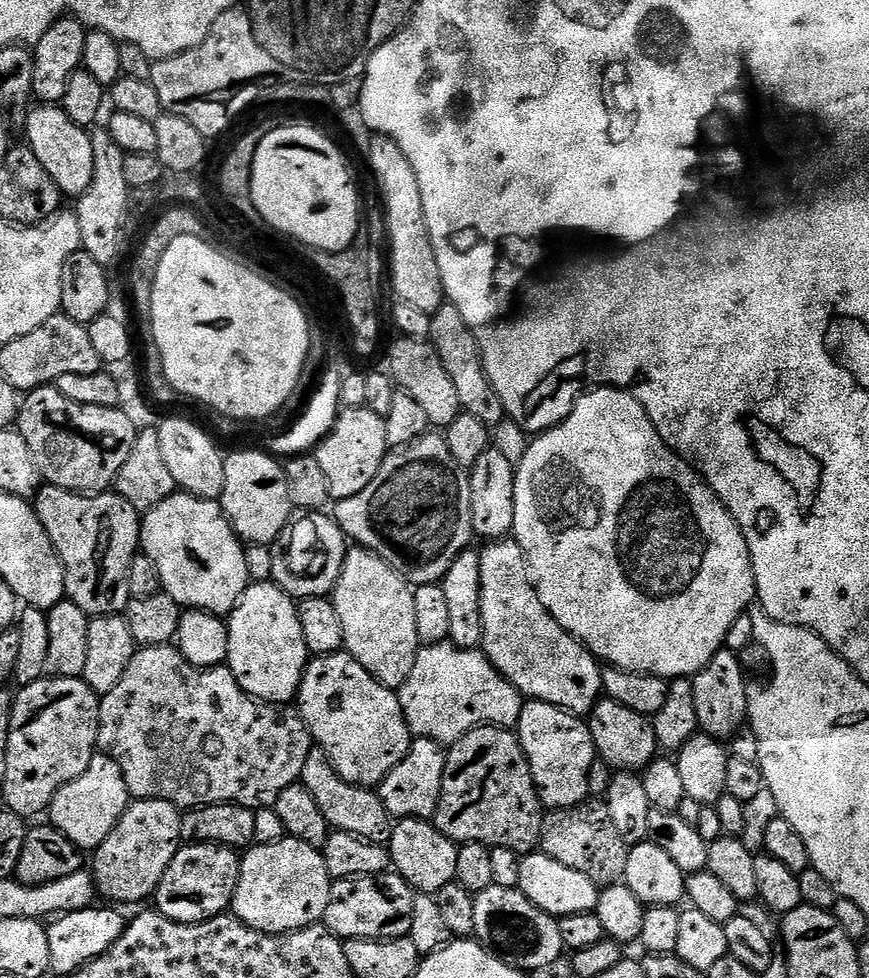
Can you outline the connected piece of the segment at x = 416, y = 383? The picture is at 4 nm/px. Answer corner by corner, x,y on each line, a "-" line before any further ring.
396,338
388,352
388,364
397,389
410,394
410,398
418,402
419,408
426,413
428,423
433,429
447,430
450,422
454,422
454,418
460,416
460,403
458,394
454,391
454,382
450,382
450,374
446,374
442,358
438,358
434,346
428,340

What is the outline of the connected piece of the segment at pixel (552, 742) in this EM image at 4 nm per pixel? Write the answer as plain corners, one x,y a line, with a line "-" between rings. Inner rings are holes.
525,699
522,714
518,718
514,731
516,737
520,739
522,750
526,754
526,762
530,766
530,774
534,778
536,792
540,796
541,805
545,809
573,808
576,804
585,803
589,799
588,779
590,778
590,768
598,757
594,746
594,738
588,729
587,719
541,700

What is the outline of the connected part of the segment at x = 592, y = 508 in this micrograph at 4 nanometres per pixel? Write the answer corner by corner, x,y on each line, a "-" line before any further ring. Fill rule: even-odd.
593,388
585,392
564,421
548,432
539,433
529,443
526,454
516,465
512,536
522,546
542,606
546,606
548,613
579,640
597,661
627,672
645,672
669,682
695,676
708,665
714,654
725,647
724,639
730,626
734,626
734,618
745,615
756,600
756,579
750,550
738,522
728,513
726,506
700,473
671,452
666,442
662,442
646,410
622,388

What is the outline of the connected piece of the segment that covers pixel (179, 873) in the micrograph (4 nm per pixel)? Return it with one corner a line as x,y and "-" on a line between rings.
185,843
174,854
166,874
162,874
162,882
156,887
155,911
179,924
201,924
225,915
232,907
241,859
241,853
235,848

